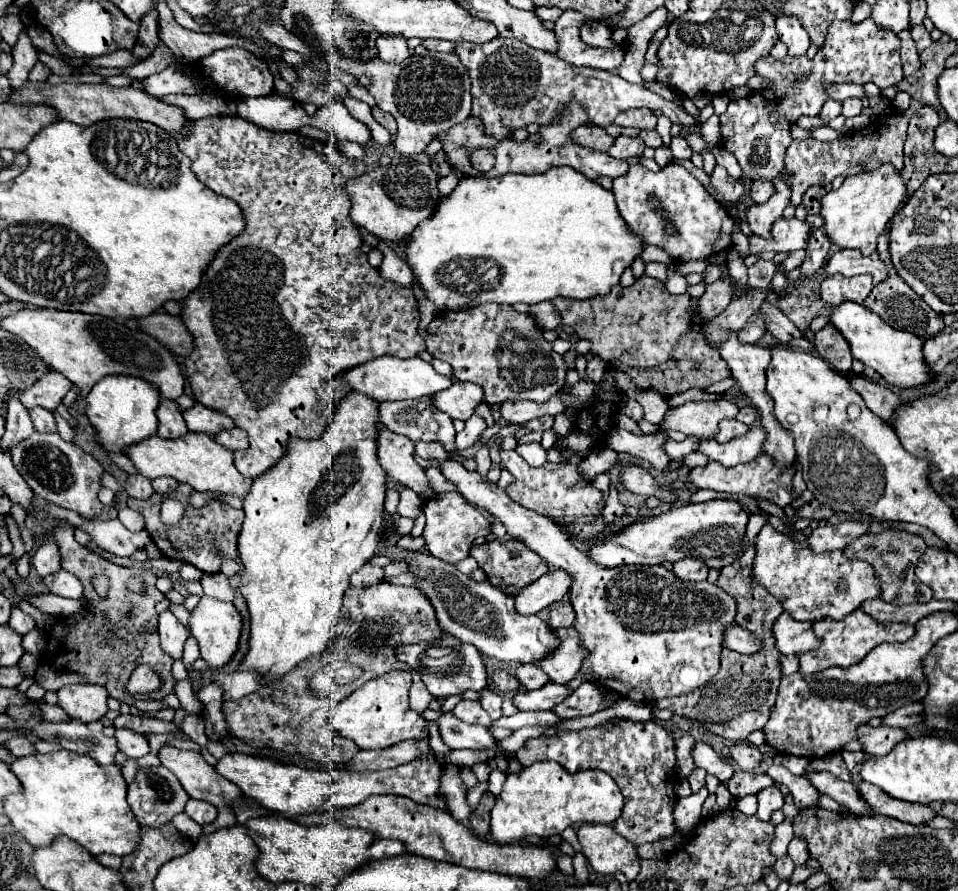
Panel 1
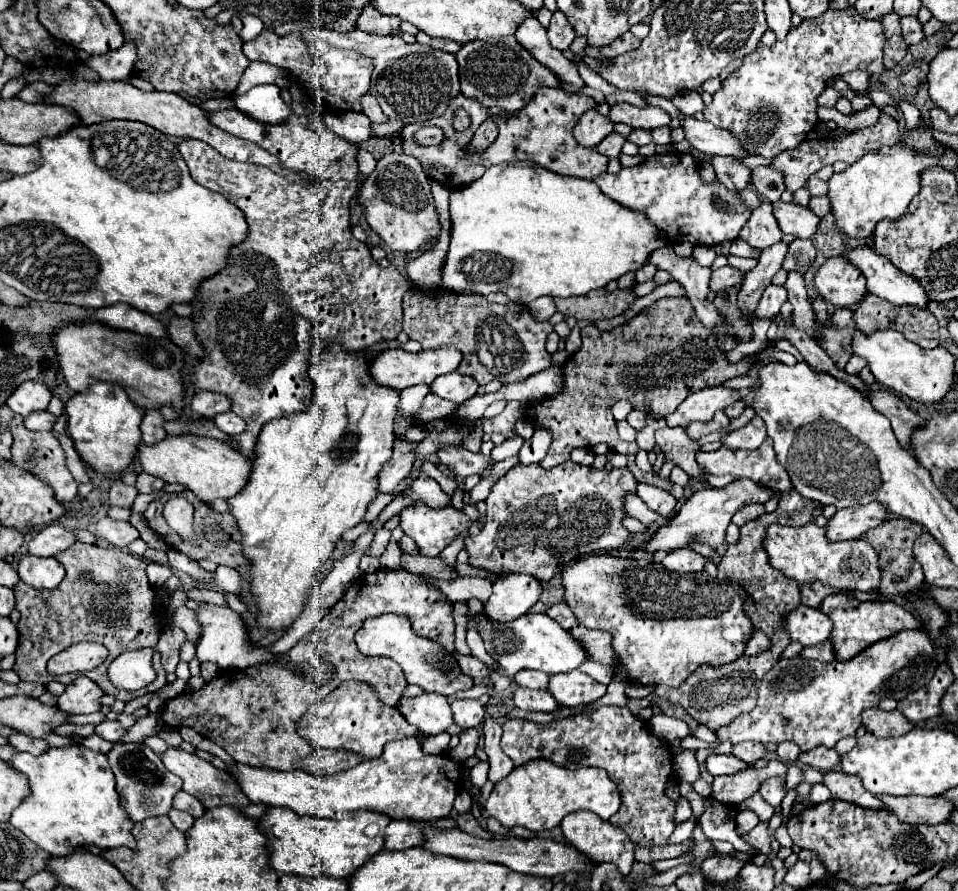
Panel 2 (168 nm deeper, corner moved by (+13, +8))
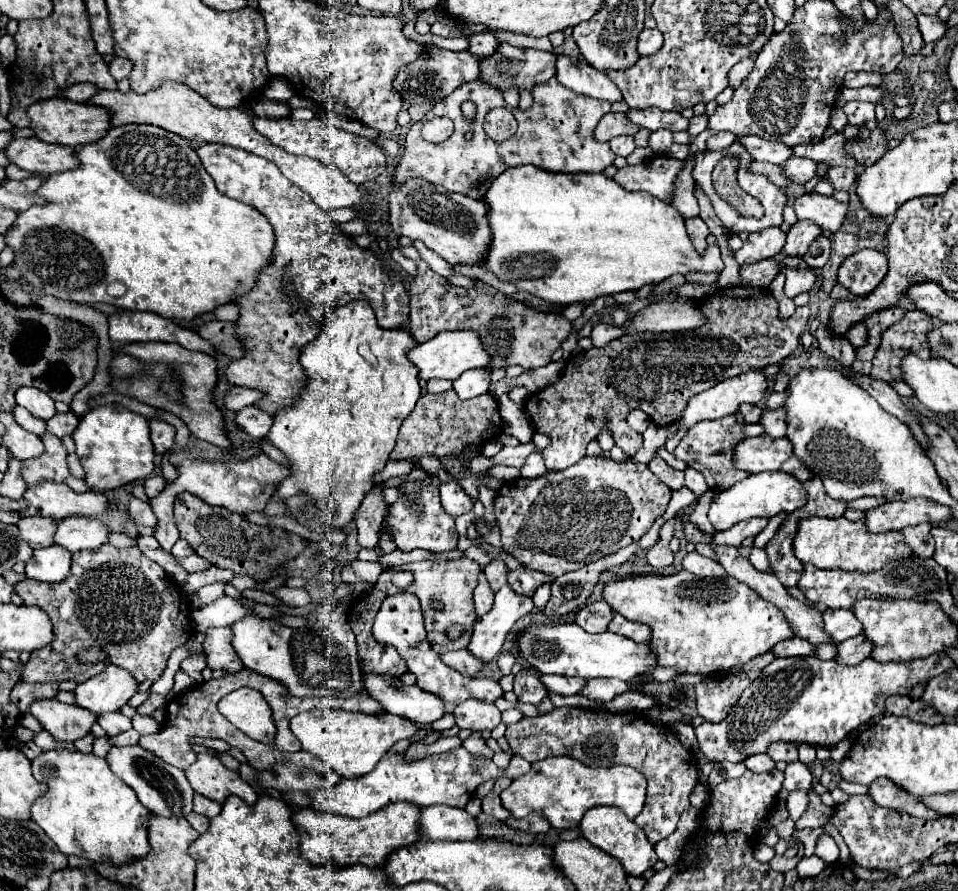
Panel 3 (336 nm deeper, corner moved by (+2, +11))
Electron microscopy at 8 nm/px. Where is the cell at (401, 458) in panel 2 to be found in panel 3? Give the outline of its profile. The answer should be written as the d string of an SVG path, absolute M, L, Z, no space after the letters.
M376 483L374 489L364 497L360 509L356 511L356 527L358 527L358 543L362 547L378 545L378 529L386 515L386 501L382 495L382 483Z

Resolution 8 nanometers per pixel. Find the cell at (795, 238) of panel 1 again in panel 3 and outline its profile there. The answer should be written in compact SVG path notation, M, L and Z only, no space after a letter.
M806 193L802 197L796 197L792 207L796 211L798 221L808 219L818 227L836 233L846 217L848 203L838 203L836 199L824 197L818 193Z

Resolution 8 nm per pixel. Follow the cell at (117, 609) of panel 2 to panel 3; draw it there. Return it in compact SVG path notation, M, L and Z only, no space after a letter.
M106 543L92 551L78 551L72 555L72 575L66 581L48 585L48 583L32 583L32 579L24 579L14 585L14 593L18 593L24 599L24 605L34 605L46 611L54 625L54 641L44 649L32 651L30 661L24 665L22 671L24 681L60 683L68 679L68 681L82 683L90 679L92 675L102 671L102 663L80 665L74 661L74 655L82 647L90 647L90 645L100 645L104 651L108 651L110 663L126 669L138 683L146 679L156 681L166 669L170 651L182 645L184 641L188 641L192 635L188 599L182 595L174 579L170 579L158 563L142 555L142 551L138 551L136 545L126 549L116 549Z

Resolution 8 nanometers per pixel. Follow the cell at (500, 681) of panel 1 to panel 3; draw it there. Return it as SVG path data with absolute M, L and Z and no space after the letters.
M466 649L454 651L454 653L444 653L442 661L446 665L450 665L452 669L468 675L468 677L476 677L484 669L484 663L478 661L478 659L474 659L474 655L470 655Z

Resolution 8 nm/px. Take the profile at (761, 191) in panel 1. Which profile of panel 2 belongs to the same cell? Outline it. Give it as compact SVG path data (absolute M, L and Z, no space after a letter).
M757 166L757 168L753 168L751 186L757 190L757 194L765 202L771 202L771 204L777 202L781 198L781 192L785 190L783 174L779 170L775 170L773 166Z

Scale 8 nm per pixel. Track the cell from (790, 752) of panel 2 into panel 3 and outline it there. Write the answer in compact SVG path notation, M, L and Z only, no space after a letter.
M798 745L798 753L800 753L800 761L804 765L812 765L816 761L816 749L812 745Z

